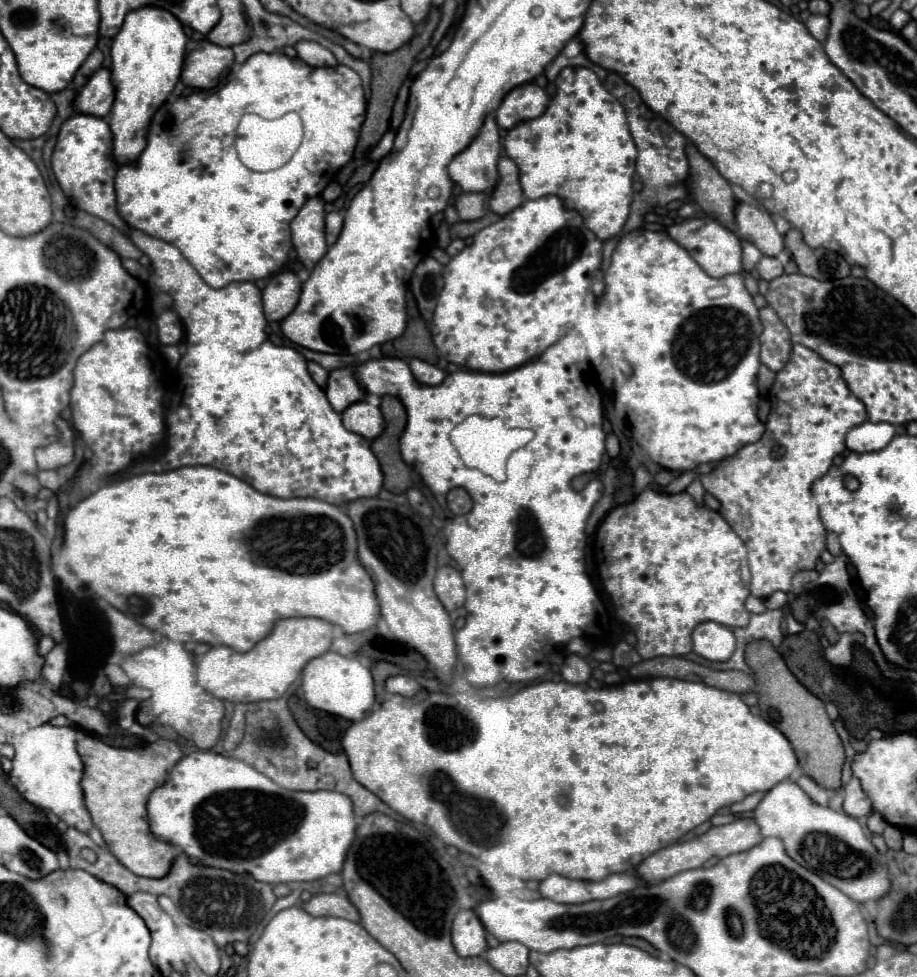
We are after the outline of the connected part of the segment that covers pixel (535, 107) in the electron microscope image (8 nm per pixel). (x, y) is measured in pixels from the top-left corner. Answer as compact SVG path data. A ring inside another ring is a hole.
M524 83L512 89L496 109L496 123L502 129L512 129L524 119L536 119L544 113L548 95L536 83Z

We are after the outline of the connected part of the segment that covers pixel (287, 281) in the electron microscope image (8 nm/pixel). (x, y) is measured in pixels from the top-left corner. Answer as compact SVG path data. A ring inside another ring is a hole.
M276 273L262 291L264 315L269 322L279 322L296 307L300 297L300 279L294 273Z

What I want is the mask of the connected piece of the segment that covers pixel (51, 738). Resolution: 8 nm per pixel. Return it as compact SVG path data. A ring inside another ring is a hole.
M50 723L38 725L28 729L14 747L10 783L32 805L58 815L66 825L86 833L92 827L92 819L84 807L84 795L80 787L82 767L80 755L76 753L74 727L54 727Z

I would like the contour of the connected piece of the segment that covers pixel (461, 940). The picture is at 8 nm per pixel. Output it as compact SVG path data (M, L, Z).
M460 909L456 913L452 943L460 957L474 957L486 951L486 931L474 909Z

